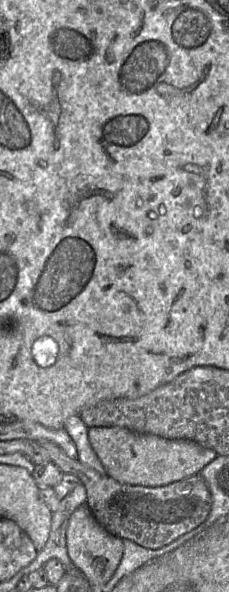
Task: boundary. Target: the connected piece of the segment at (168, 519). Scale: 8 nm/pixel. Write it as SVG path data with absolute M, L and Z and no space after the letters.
M42 441L38 444L47 451L50 460L63 473L74 474L81 480L81 483L83 483L86 488L86 504L96 521L110 534L121 539L128 539L144 548L157 550L198 527L207 519L210 513L212 506L211 493L205 480L199 473L183 480L159 487L123 484L108 475L101 475L93 468L80 462L78 459L69 458L64 451L53 442Z

